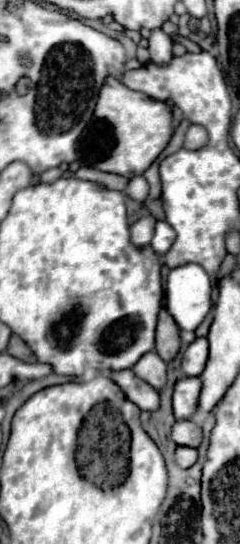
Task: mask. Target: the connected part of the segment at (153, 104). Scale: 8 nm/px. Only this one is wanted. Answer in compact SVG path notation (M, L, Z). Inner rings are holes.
M106 77L94 117L88 123L80 141L80 163L98 171L116 173L126 179L142 175L152 161L164 151L172 137L172 113L166 103L154 101L138 91L128 89L116 77Z

